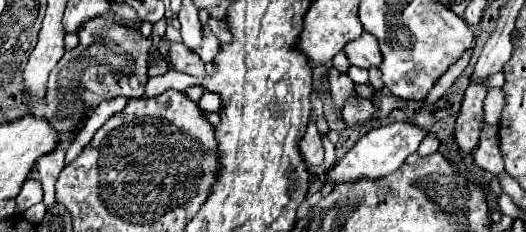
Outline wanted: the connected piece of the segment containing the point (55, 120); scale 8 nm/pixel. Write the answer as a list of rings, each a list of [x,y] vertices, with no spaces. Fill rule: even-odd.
[[[99,17],[87,21],[79,29],[79,45],[65,53],[55,69],[49,75],[47,97],[45,97],[45,119],[63,135],[63,143],[51,151],[51,155],[39,157],[37,171],[39,181],[43,185],[45,197],[43,203],[51,207],[55,201],[55,181],[65,165],[65,151],[75,141],[77,135],[71,135],[71,127],[83,119],[83,107],[97,109],[103,101],[115,97],[141,97],[147,83],[147,51],[151,49],[151,39],[141,37],[141,33],[133,27],[125,27],[111,19]]]

